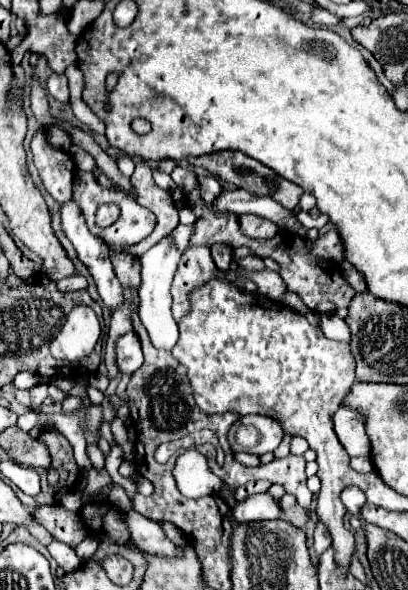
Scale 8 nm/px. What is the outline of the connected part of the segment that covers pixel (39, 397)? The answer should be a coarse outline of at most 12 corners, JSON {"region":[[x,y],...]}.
{"region":[[30,388],[32,406],[30,410],[38,410],[42,400],[48,398],[46,388]]}

